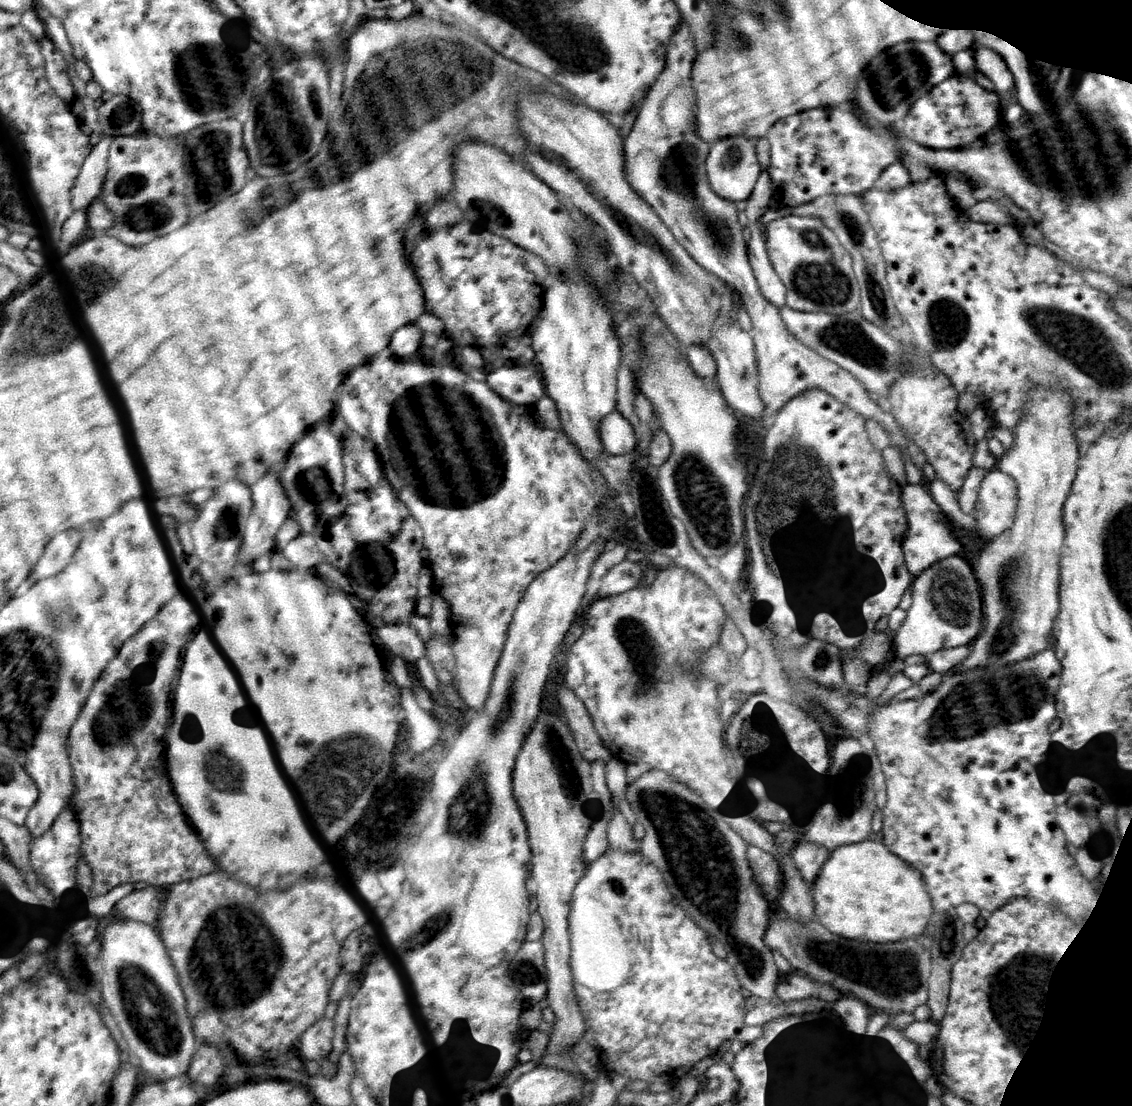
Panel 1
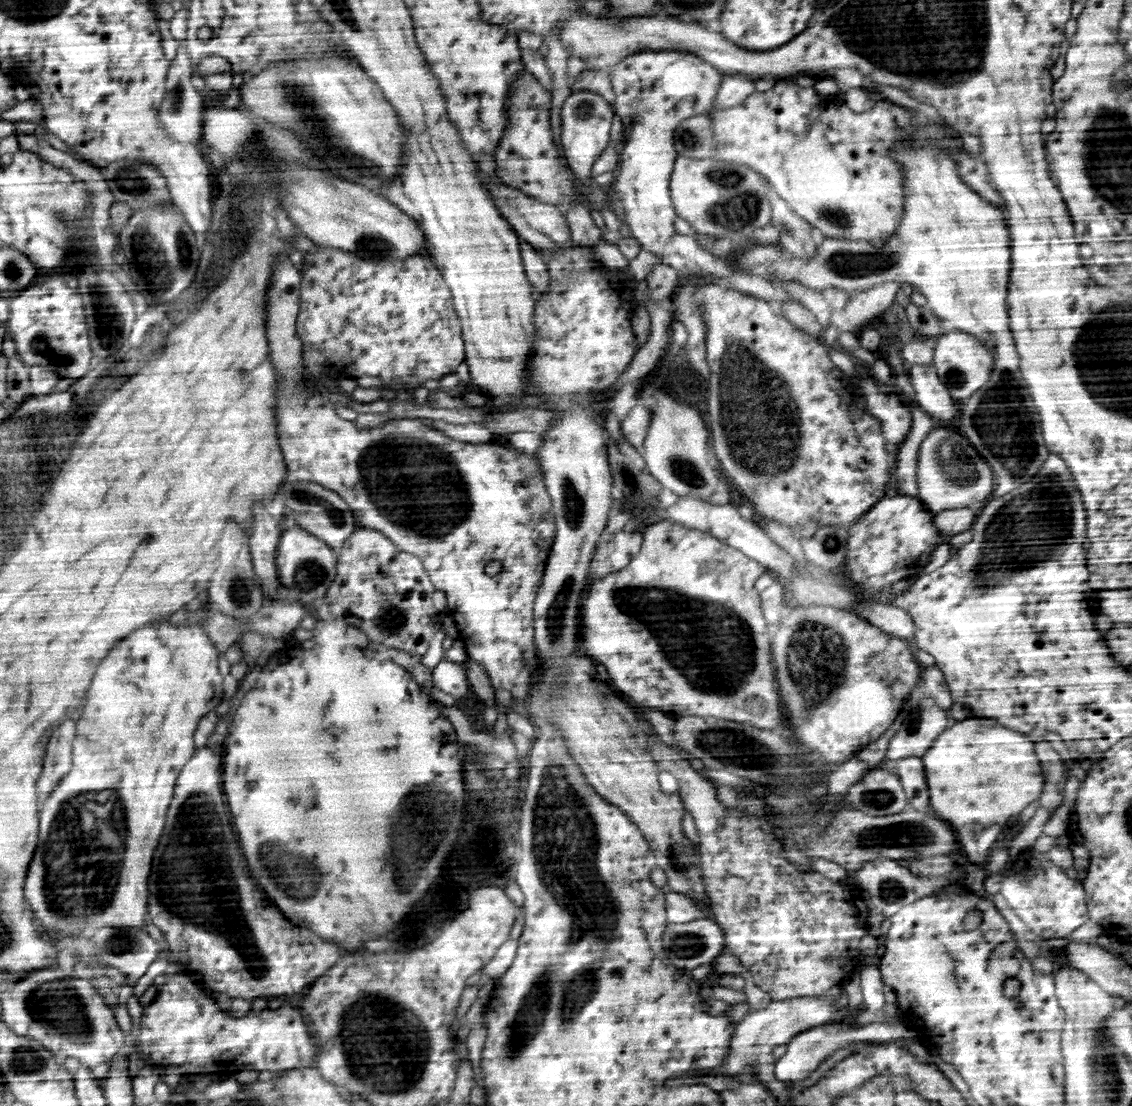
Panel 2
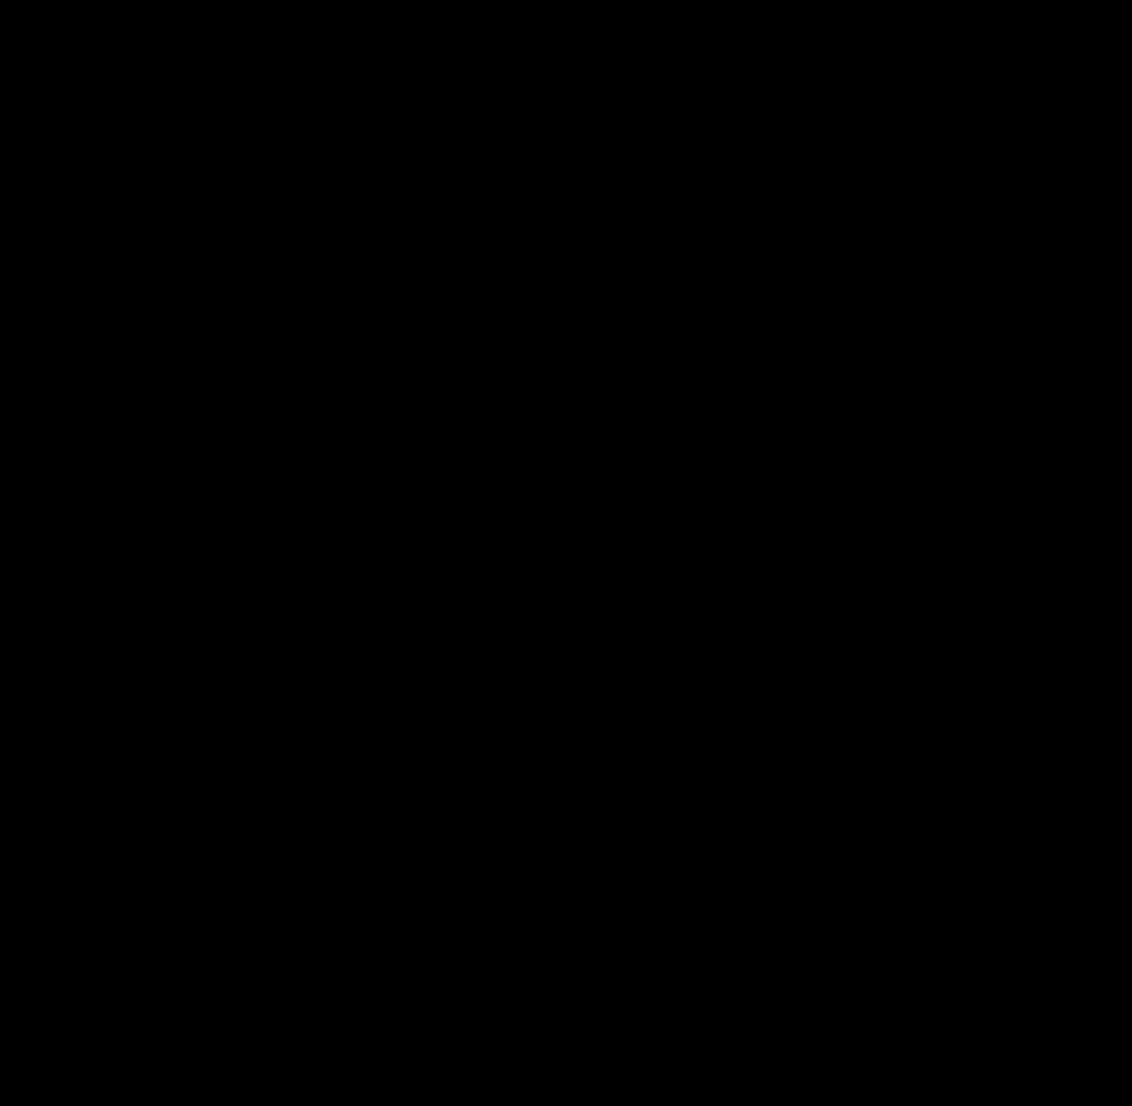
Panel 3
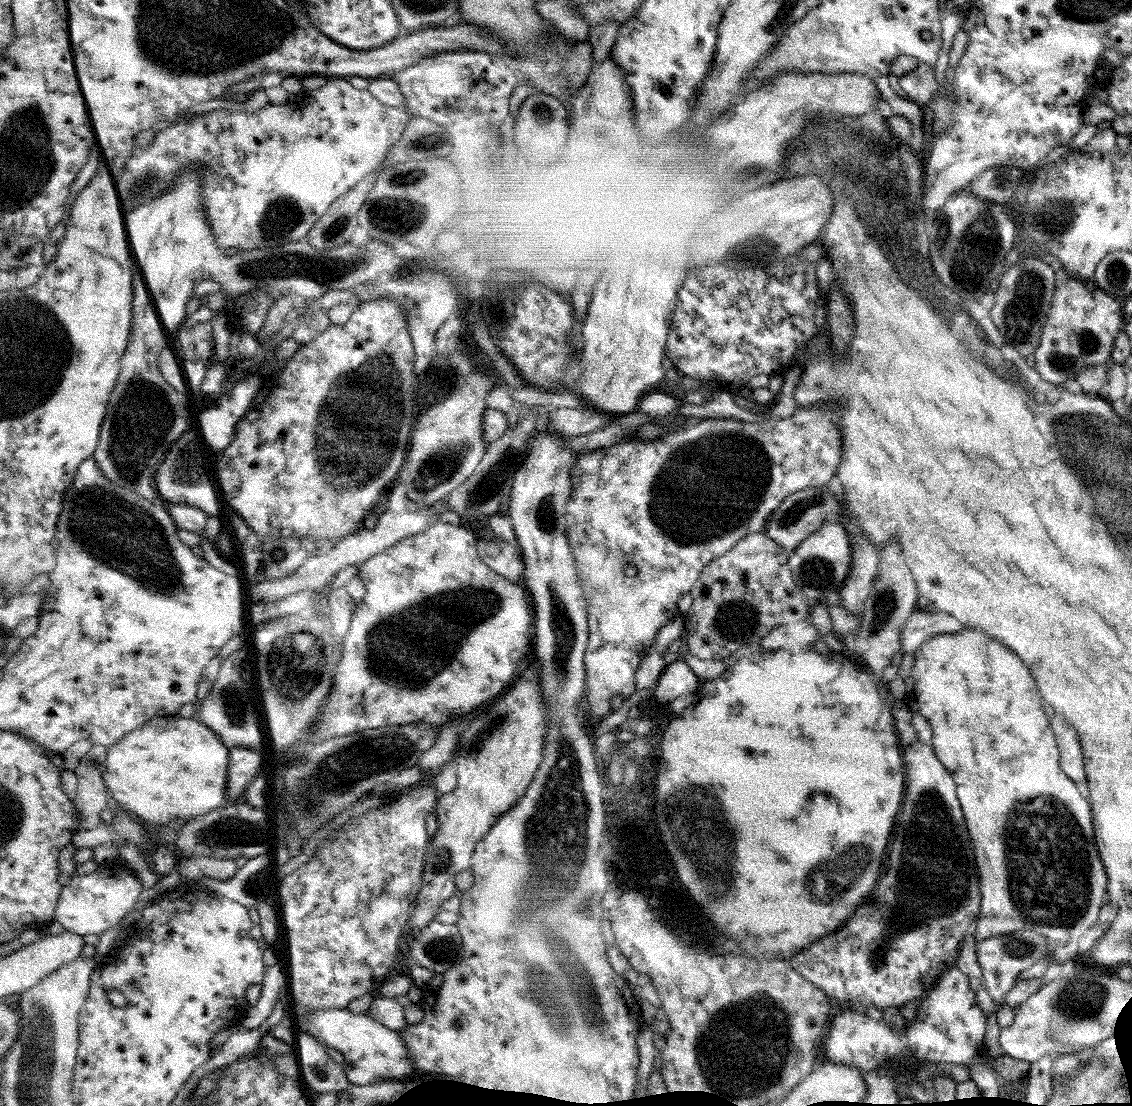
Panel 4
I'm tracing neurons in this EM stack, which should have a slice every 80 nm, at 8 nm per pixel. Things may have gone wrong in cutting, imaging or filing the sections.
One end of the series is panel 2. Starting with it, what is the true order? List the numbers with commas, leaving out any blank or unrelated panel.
2, 4, 1

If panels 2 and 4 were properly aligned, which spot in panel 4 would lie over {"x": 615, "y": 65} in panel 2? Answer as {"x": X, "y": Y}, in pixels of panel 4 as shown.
{"x": 513, "y": 66}

